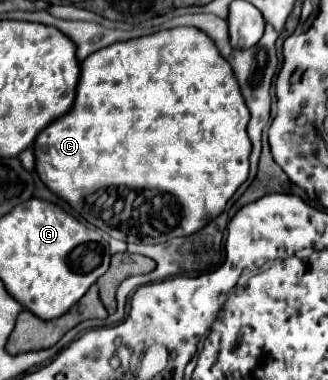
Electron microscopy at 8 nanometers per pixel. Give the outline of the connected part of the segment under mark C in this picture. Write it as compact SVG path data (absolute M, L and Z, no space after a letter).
M174 27L166 31L158 31L146 37L130 39L130 41L118 41L110 47L104 47L102 51L96 51L94 55L88 55L80 63L80 81L76 87L76 103L74 107L50 123L34 141L34 157L36 157L36 173L42 179L42 183L60 199L64 199L84 221L92 223L100 231L108 233L114 239L126 241L126 243L166 243L174 237L184 237L200 231L204 225L208 225L212 219L216 219L228 199L234 195L234 191L246 181L248 177L248 157L250 157L250 139L246 135L250 113L242 99L238 81L234 79L234 71L222 55L218 55L218 49L214 41L198 31L196 27Z

